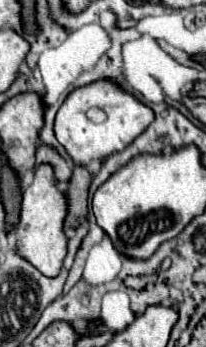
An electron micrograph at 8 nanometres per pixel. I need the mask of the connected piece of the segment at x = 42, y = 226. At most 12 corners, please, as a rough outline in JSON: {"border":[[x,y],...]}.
{"border":[[48,164],[22,194],[16,252],[44,276],[66,256],[68,204]]}

